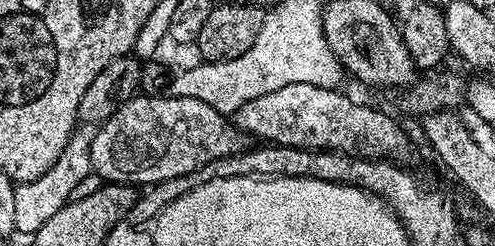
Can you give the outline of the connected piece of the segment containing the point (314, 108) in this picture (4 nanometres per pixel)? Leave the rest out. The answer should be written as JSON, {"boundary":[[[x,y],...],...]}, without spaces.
{"boundary":[[[289,83],[289,87],[281,87],[281,91],[269,91],[269,95],[257,95],[257,99],[249,99],[249,103],[242,105],[233,114],[233,124],[240,133],[248,138],[260,137],[257,139],[263,143],[298,149],[325,149],[372,159],[403,159],[399,157],[407,153],[406,131],[389,114],[370,109],[367,105],[358,105],[339,92],[338,88],[313,87],[313,83]]]}

